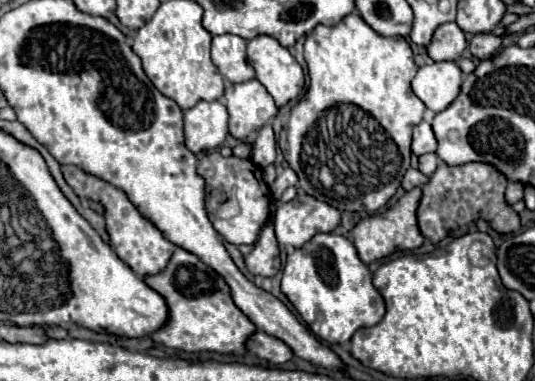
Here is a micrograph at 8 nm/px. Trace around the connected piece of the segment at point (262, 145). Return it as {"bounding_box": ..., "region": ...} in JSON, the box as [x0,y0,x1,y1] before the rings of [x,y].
{"bounding_box":[252,125,276,167],"region":[[[264,125],[260,131],[258,131],[258,137],[254,141],[254,155],[252,155],[252,161],[258,165],[258,167],[268,167],[272,165],[276,159],[276,139],[274,139],[274,131],[272,131],[272,125]]]}

